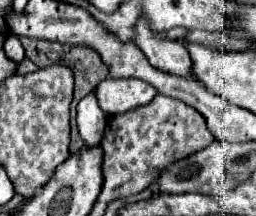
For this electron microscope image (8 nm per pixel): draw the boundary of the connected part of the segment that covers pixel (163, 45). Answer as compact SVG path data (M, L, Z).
M138 21L136 31L138 31L136 45L142 49L142 53L148 57L154 69L166 71L170 75L178 75L184 79L194 77L192 57L184 43L172 41L172 39L160 39L150 29L146 29L144 21Z

